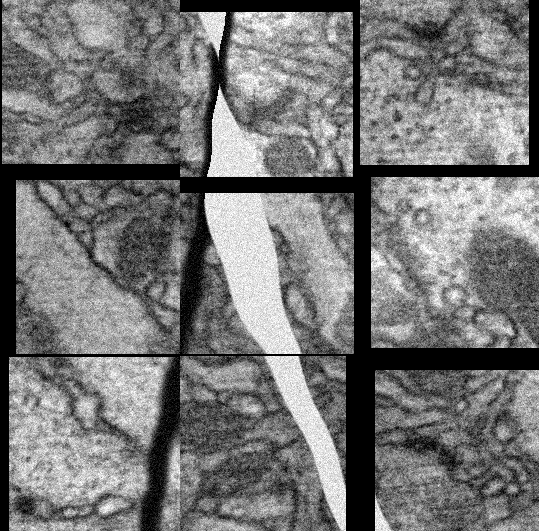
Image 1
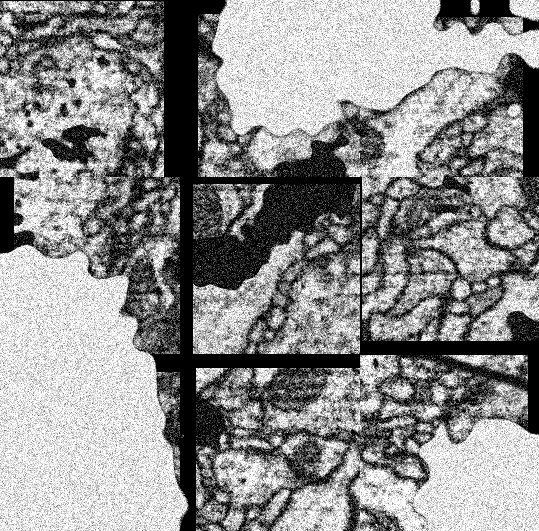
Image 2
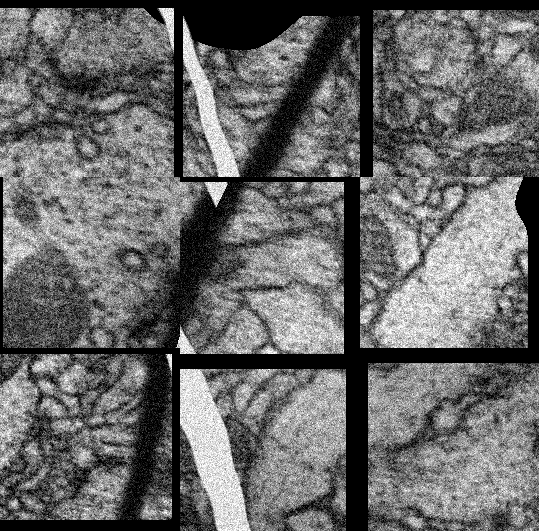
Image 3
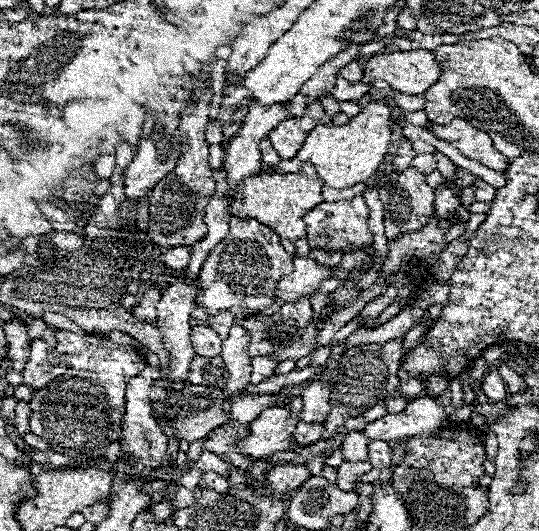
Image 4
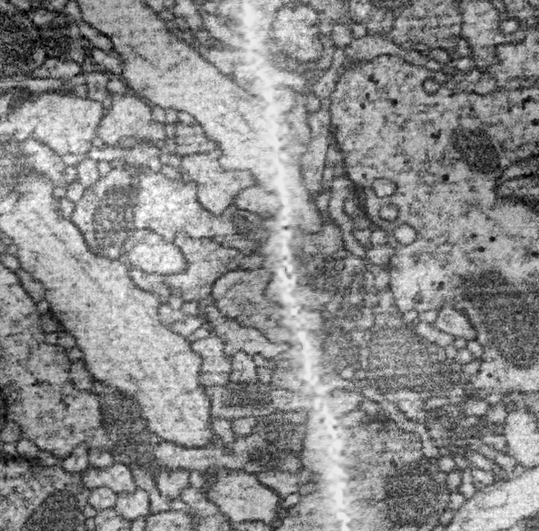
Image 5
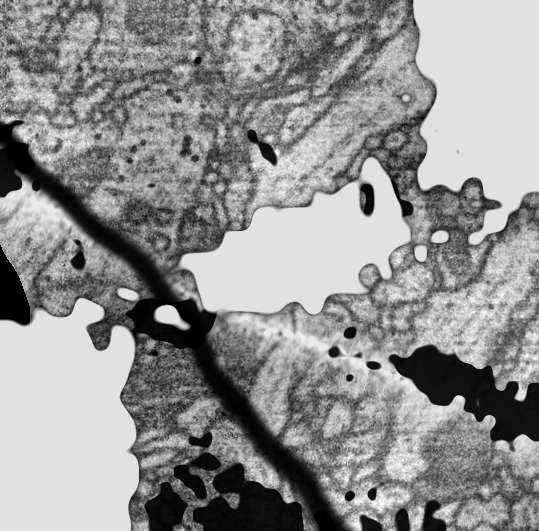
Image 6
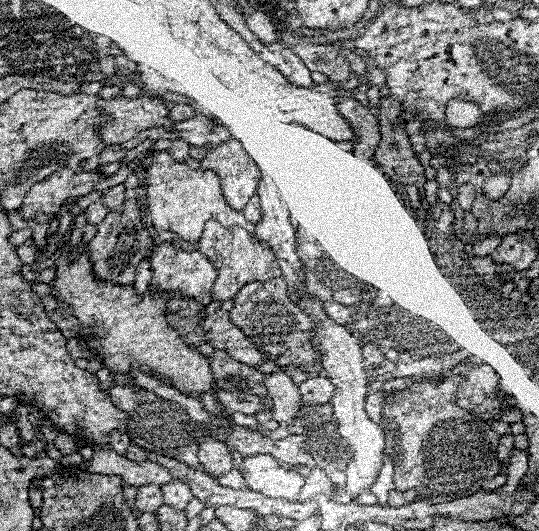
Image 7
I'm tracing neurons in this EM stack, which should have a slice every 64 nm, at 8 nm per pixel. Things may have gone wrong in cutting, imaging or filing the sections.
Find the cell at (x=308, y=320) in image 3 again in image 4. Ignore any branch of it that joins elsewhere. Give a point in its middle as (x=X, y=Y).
(x=279, y=199)

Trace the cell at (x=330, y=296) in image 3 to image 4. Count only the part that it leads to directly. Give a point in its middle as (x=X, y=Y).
(x=330, y=225)

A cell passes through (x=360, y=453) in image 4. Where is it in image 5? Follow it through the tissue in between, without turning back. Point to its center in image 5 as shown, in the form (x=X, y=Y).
(x=131, y=506)

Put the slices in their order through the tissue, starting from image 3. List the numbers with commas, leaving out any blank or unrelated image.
3, 1, 2, 5, 6, 7, 4

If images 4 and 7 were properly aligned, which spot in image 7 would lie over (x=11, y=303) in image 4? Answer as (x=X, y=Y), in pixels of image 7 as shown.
(x=532, y=329)

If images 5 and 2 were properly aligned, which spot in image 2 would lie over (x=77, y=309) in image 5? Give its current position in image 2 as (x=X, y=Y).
(x=241, y=307)

